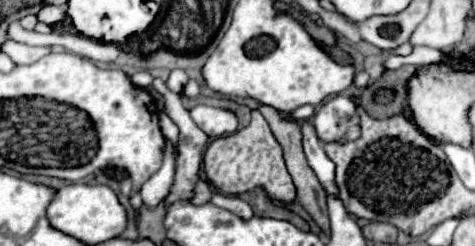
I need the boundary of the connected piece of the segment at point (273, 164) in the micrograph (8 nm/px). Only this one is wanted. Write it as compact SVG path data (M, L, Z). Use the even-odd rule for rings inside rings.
M253 109L251 111L251 123L243 127L241 131L235 131L231 135L213 139L203 155L203 169L207 173L209 183L225 195L241 195L247 191L253 191L255 185L263 187L271 199L281 203L293 203L297 201L297 189L293 185L293 179L285 167L283 149L273 137L269 123L265 117Z

